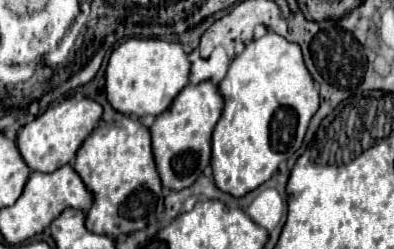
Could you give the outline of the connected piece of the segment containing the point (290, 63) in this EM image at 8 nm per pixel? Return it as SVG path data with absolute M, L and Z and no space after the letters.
M266 33L264 37L254 39L250 45L246 45L242 55L232 59L226 77L220 81L220 93L224 97L224 111L212 135L214 181L220 191L234 197L244 197L246 193L264 185L278 171L280 163L288 161L302 147L308 123L318 111L320 97L308 69L304 67L300 47L276 33Z

